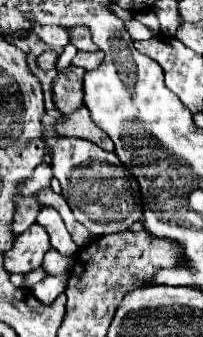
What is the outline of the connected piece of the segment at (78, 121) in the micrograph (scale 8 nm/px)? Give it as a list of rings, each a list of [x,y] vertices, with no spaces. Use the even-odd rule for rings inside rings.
[[[81,106],[79,110],[75,110],[73,114],[65,116],[65,122],[63,124],[55,124],[55,130],[63,136],[75,136],[75,138],[85,138],[85,140],[91,140],[93,144],[101,146],[103,150],[107,152],[113,152],[113,142],[111,138],[99,130],[95,126],[95,122],[91,120],[89,116],[89,110],[85,106]]]

